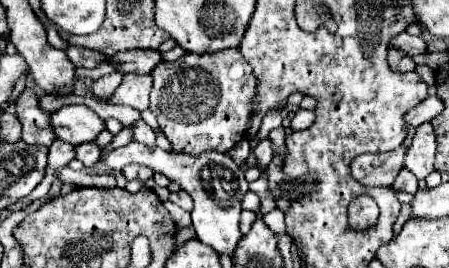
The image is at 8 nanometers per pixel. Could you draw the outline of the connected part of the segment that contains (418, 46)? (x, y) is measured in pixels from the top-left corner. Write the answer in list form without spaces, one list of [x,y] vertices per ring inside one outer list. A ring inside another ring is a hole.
[[[406,32],[396,34],[396,38],[392,38],[392,42],[390,42],[388,46],[390,46],[390,48],[398,48],[398,50],[406,52],[408,56],[424,54],[424,52],[426,52],[426,42],[424,42],[420,36],[410,36],[410,34],[406,34]]]

